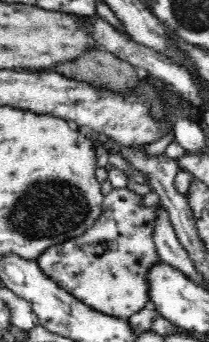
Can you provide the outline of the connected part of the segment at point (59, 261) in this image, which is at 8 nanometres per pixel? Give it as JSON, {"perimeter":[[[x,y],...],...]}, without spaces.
{"perimeter":[[[127,188],[112,189],[104,196],[104,212],[85,234],[49,246],[35,258],[41,271],[82,305],[124,320],[149,307],[145,296],[145,266],[159,258],[152,239],[154,207],[143,205],[140,198]]]}

